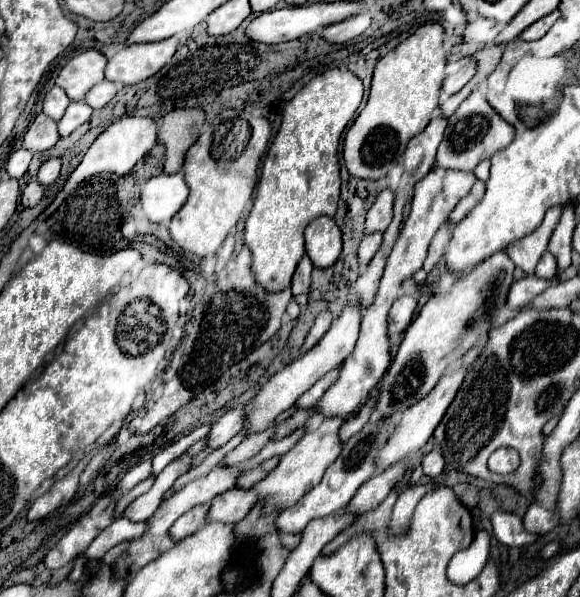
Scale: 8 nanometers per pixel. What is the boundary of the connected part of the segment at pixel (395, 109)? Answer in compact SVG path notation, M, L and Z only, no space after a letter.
M427 23L387 53L375 67L367 105L359 111L343 143L343 161L359 179L381 179L397 163L411 137L419 135L439 105L439 91L445 79L447 55L443 49L443 27Z

